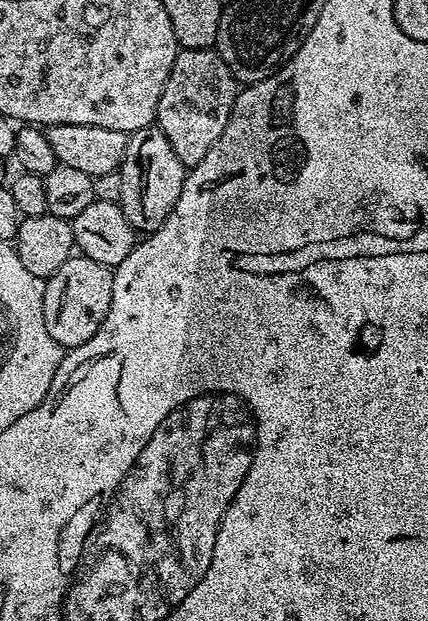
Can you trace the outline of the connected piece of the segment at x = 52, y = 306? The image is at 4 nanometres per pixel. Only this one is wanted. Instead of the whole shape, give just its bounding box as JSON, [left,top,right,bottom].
[43,253,114,349]

